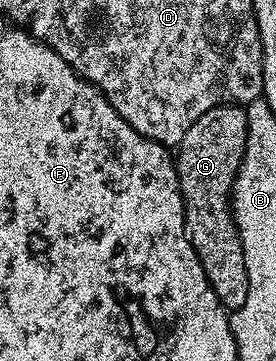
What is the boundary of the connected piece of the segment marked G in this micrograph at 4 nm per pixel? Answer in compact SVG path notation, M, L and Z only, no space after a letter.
M228 105L214 107L209 113L201 113L193 125L179 142L177 154L174 156L175 172L179 178L179 188L183 194L183 221L186 234L191 240L193 249L201 261L201 269L205 269L205 277L217 293L217 301L226 307L228 312L241 309L247 296L247 276L245 269L245 249L241 245L241 237L235 228L235 218L231 216L231 190L235 184L235 175L245 153L247 144L247 112L242 106Z

